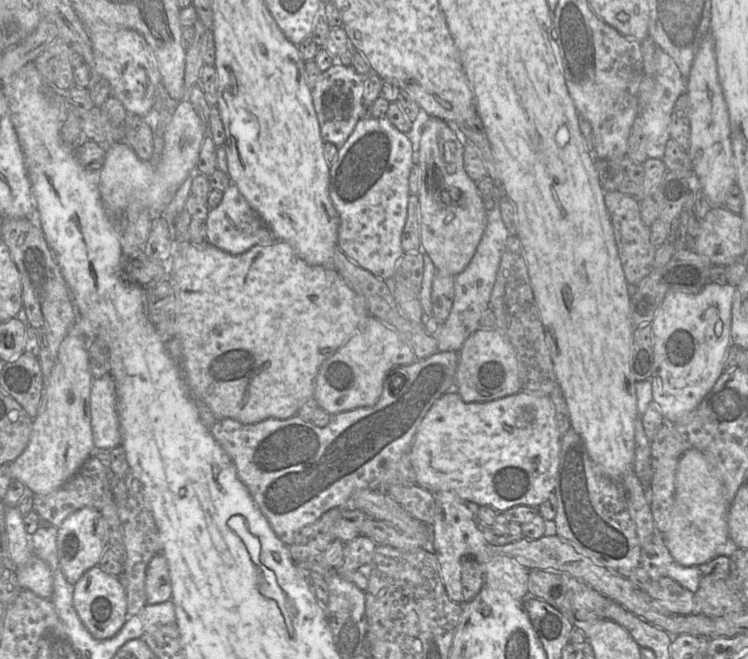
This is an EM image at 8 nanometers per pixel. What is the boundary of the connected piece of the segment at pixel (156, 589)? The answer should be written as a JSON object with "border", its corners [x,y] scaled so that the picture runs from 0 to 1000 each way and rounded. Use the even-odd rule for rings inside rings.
{"border":[[[209,841],[199,853],[194,876],[195,915],[205,918],[229,909],[230,888],[222,845]]]}

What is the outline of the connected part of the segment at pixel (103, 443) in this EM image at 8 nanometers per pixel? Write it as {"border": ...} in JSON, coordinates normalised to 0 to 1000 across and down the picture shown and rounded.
{"border":[[[147,569],[123,575],[120,622],[127,683],[162,675],[155,587]]]}

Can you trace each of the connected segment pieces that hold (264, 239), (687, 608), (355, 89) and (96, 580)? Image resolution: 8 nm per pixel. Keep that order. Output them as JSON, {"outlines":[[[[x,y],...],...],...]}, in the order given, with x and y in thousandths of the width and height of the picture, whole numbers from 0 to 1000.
{"outlines":[[[[313,278],[298,291],[295,308],[279,320],[274,337],[279,369],[310,387],[326,384],[340,373],[357,373],[370,366],[361,344],[337,317]]],[[[892,874],[870,880],[861,897],[898,930],[908,933],[939,932],[932,926],[929,901]]],[[[449,93],[440,105],[429,111],[417,131],[418,161],[433,215],[445,217],[455,225],[484,179],[487,120],[488,117],[479,112],[471,99],[460,100]]],[[[128,857],[100,885],[98,918],[108,944],[128,970],[139,971],[156,962],[170,942],[168,895],[159,876],[143,871]]]]}

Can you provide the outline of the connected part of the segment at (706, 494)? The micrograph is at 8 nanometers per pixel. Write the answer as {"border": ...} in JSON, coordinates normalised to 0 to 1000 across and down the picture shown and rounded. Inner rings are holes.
{"border":[[[933,681],[916,683],[902,718],[901,765],[894,801],[886,809],[888,825],[900,848],[913,859],[937,859],[957,842],[957,833],[975,818],[972,783],[976,762],[971,757],[967,734],[944,692]]]}

